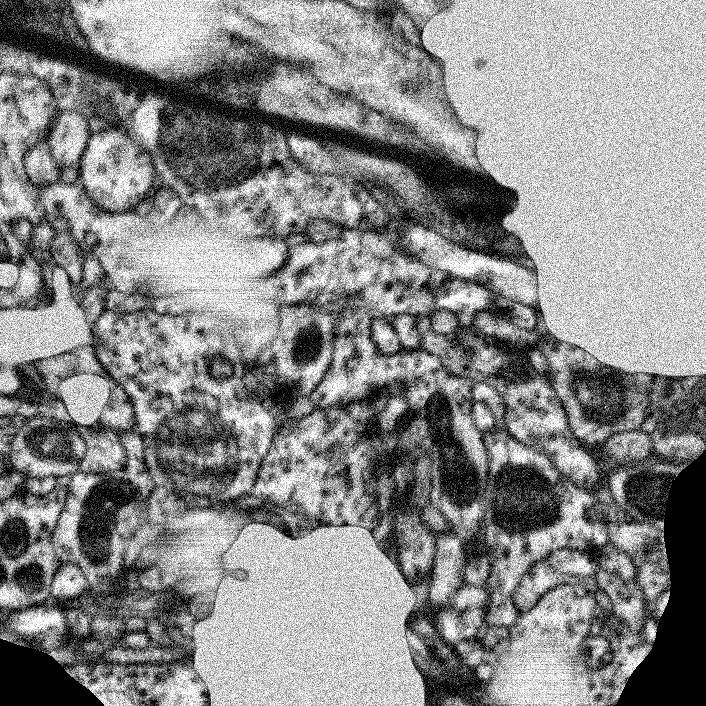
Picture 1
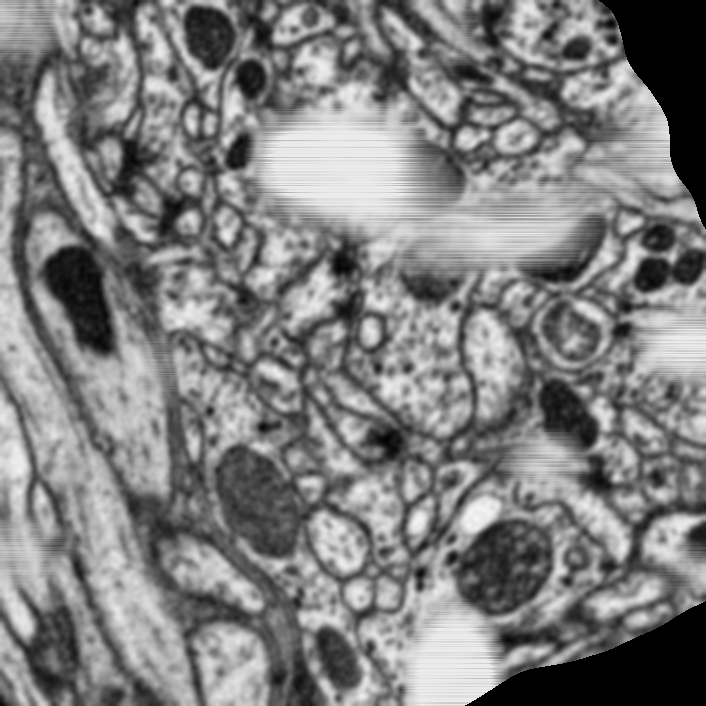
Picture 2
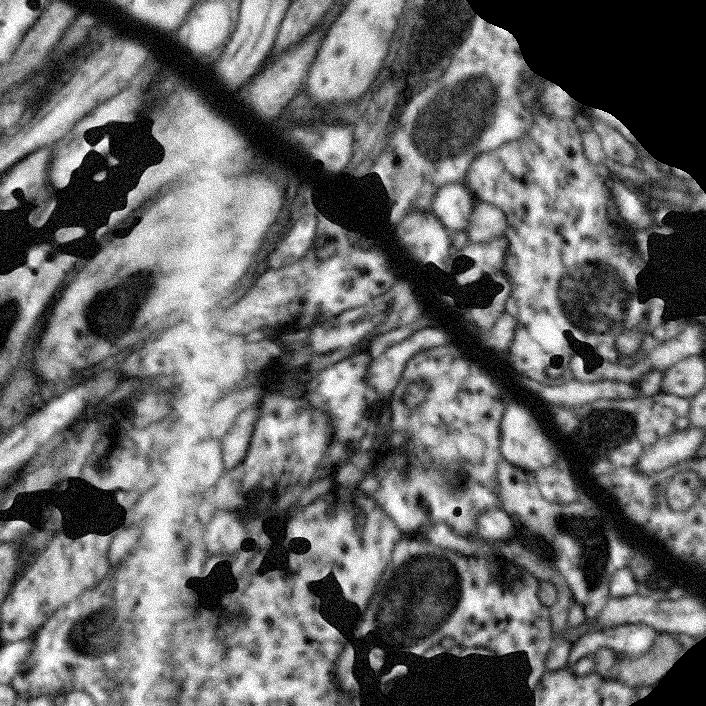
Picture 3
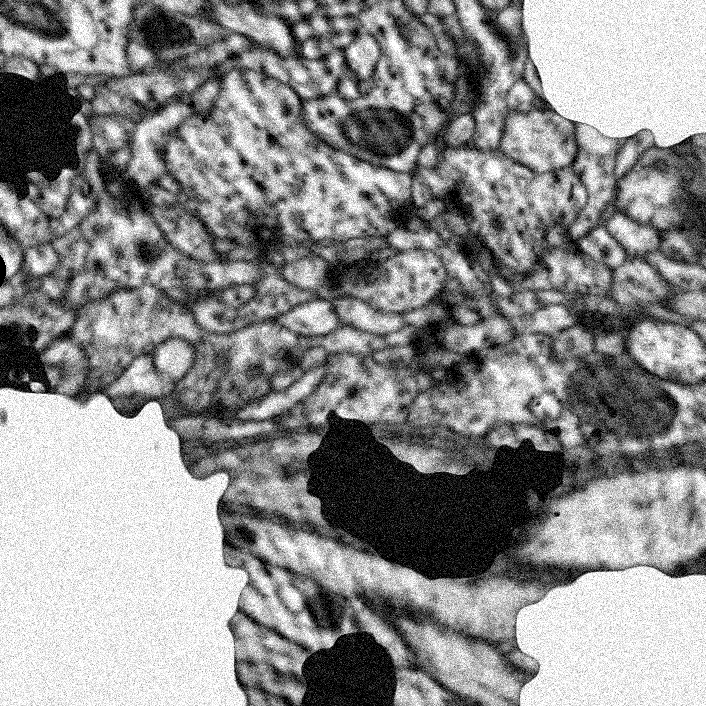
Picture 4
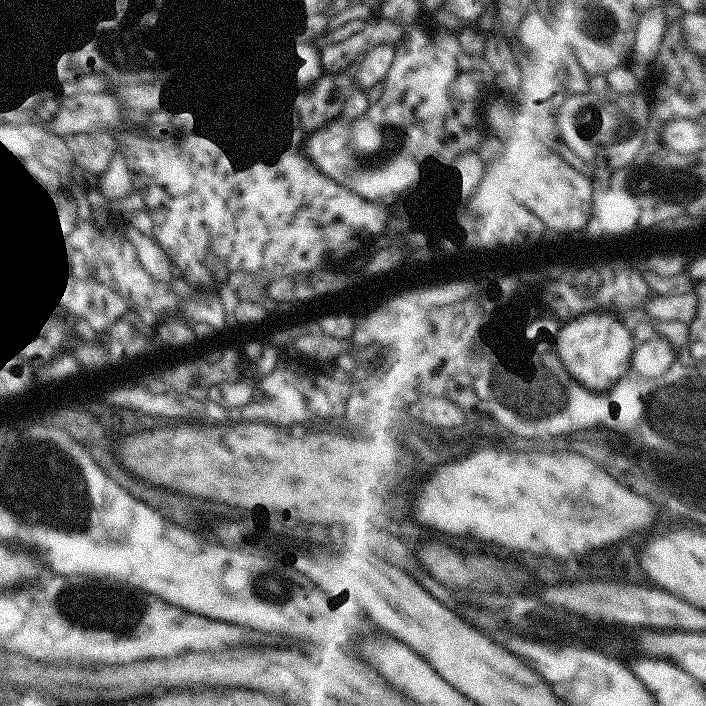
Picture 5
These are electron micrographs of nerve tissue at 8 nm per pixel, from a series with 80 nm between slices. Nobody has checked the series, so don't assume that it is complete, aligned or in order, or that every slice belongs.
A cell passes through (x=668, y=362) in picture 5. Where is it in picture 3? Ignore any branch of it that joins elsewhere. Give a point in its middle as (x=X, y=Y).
(x=453, y=205)

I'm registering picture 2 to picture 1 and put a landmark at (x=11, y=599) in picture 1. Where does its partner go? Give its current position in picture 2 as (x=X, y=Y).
(x=685, y=227)

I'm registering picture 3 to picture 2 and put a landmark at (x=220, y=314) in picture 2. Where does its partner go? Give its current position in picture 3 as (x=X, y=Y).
(x=251, y=369)

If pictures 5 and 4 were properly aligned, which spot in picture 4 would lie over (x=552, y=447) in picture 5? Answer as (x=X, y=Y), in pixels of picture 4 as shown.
(x=667, y=461)

